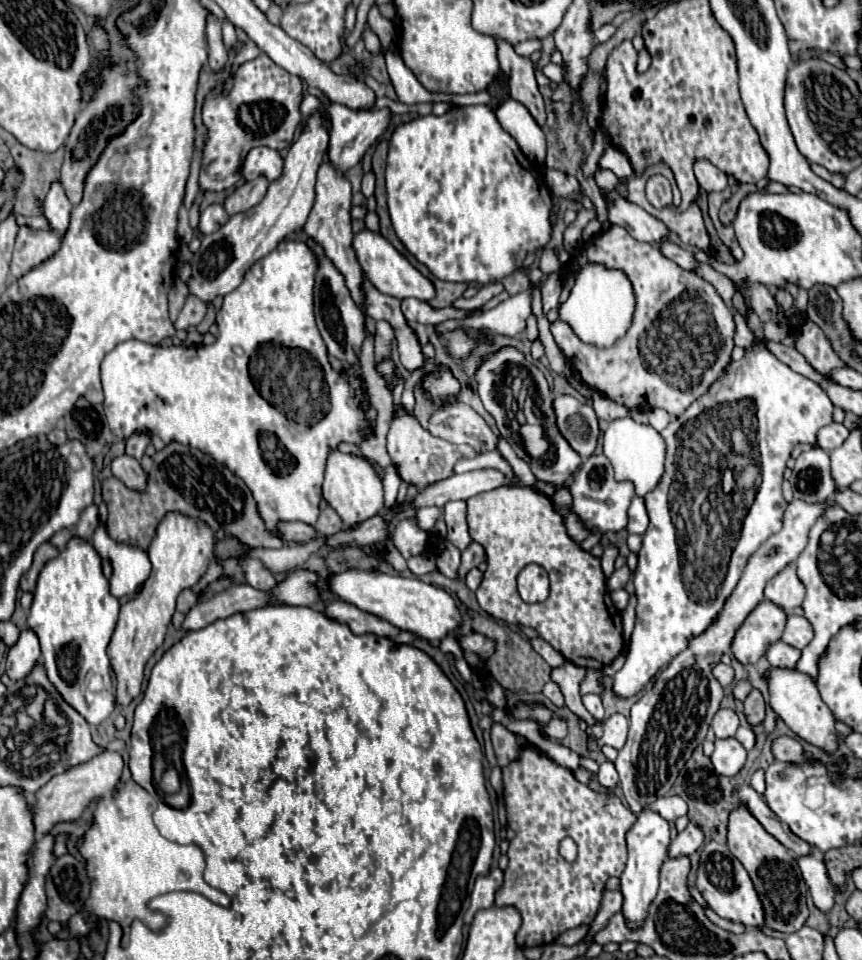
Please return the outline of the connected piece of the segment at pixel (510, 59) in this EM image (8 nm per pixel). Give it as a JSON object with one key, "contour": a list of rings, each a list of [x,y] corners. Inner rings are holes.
{"contour":[[[498,41],[498,61],[500,61],[502,73],[508,77],[510,97],[520,101],[530,111],[534,121],[540,127],[544,127],[546,109],[544,109],[544,99],[536,85],[534,63],[528,57],[516,55],[514,47],[506,41]]]}

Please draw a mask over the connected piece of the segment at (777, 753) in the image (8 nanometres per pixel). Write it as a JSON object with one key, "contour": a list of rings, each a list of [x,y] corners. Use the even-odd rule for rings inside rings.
{"contour":[[[788,735],[776,737],[772,741],[772,755],[778,761],[802,761],[804,759],[802,753],[804,753],[802,745],[796,739],[788,737]]]}

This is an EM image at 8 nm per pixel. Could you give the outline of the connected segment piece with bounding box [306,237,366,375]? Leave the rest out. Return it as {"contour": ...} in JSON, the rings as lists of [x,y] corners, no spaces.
{"contour":[[[306,239],[308,247],[314,251],[316,259],[318,259],[318,271],[316,271],[316,285],[314,285],[314,315],[316,315],[316,323],[320,329],[320,335],[328,347],[330,355],[336,355],[340,361],[344,361],[348,365],[346,373],[350,375],[360,375],[358,371],[358,351],[360,345],[366,337],[366,329],[364,329],[364,313],[362,309],[354,303],[354,299],[350,299],[350,291],[342,279],[342,273],[334,267],[334,263],[330,263],[330,259],[326,259],[326,253],[322,251],[322,247],[318,247],[318,243],[314,243],[314,239]]]}

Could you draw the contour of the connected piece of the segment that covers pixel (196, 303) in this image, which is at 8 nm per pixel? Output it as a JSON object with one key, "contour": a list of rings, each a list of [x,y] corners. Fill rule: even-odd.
{"contour":[[[194,295],[186,297],[186,305],[182,307],[174,327],[176,329],[188,329],[190,325],[198,325],[202,321],[206,313],[206,303],[202,303],[202,299],[194,299]]]}

